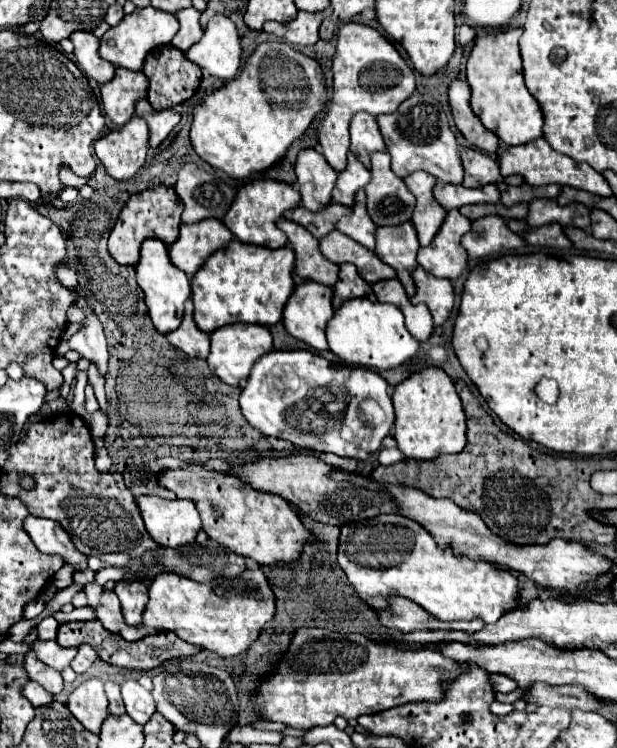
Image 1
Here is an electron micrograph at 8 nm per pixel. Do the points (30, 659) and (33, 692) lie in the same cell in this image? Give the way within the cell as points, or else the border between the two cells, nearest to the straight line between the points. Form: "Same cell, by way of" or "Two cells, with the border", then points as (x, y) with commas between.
Two cells, with the border (30, 680), (38, 683), (42, 688), (45, 688), (55, 696)

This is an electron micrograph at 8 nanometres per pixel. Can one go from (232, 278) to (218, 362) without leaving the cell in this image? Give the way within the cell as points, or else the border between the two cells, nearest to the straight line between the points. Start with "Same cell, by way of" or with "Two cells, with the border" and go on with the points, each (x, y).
Two cells, with the border (210, 334), (221, 327), (242, 324), (244, 322), (268, 326)

